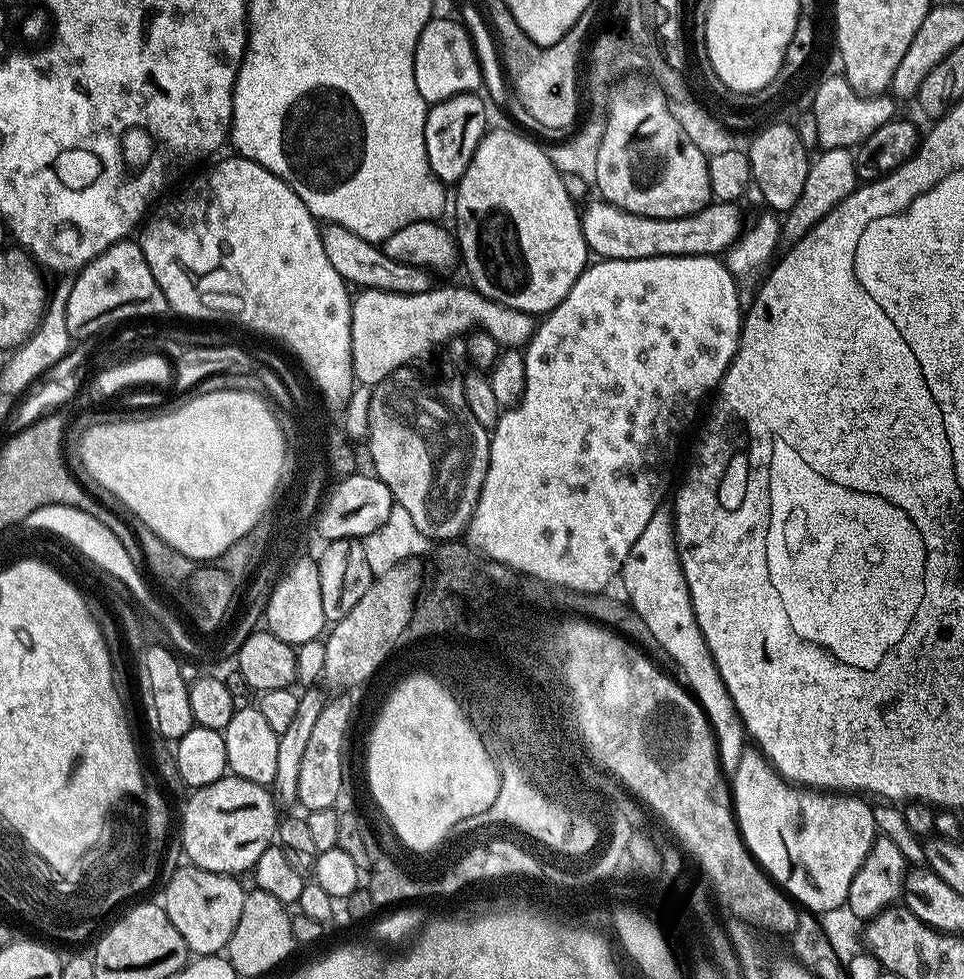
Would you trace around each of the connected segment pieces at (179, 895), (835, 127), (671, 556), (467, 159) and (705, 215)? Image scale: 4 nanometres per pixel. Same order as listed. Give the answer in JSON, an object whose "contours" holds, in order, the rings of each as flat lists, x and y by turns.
{"contours":[[[195,866,187,867,174,869,172,877,164,884,162,907,166,918,170,918,170,922,174,922,174,930,182,934,189,953,196,956,214,956,223,953,234,934,234,926,238,926,238,918,242,918,242,902,245,895,235,875,202,870]],[[827,79,821,86,819,95,810,102,810,111,818,122,818,138,823,149,855,149,867,136,874,134,878,126,897,115,896,104,888,94,868,95,853,88,852,83,841,83,841,80]],[[656,511,650,518,650,522,646,522,646,530,642,530,642,534,638,534,638,542,634,542,622,569,623,580,624,592,628,595,625,596,627,603,631,604,632,609,640,616,640,624,643,627,648,627,649,634,660,642,661,650,680,667,685,685,704,708,704,713,712,724,712,731,716,736,716,745,720,754,721,768,725,775,734,776,746,750,744,748,746,733,743,724,739,721,736,708,732,705,729,692,725,689,725,684,717,672,716,660,710,654,704,642,704,636,700,633,696,616,692,613,692,599,688,594,684,571,680,566,680,555,676,552,674,525,667,511]],[[476,94,455,96,431,105,426,118,426,154,430,170,436,179,445,186,455,185,466,174,474,158,474,150,482,142,484,133,489,131,486,122,485,107,481,97]],[[595,198,588,205,583,205,580,212,582,234,588,243,588,251,593,257,602,260,637,260,651,256,712,256,727,253,738,238,742,223,737,205,732,202,710,202,702,210,689,216,670,218,650,218,642,214,634,214,630,210,622,210,609,200]]]}

